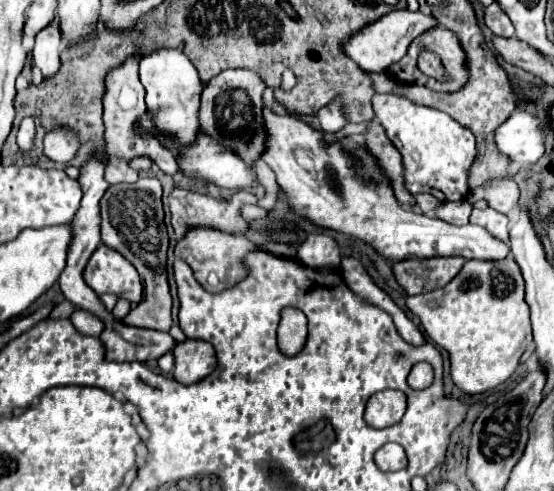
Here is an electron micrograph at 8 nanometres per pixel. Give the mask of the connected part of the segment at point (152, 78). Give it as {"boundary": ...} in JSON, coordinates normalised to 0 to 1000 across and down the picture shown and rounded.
{"boundary":[[[285,98],[253,122],[253,167],[264,179],[264,216],[282,224],[282,253],[347,293],[357,273],[357,212],[365,167],[343,118],[321,98]]]}

